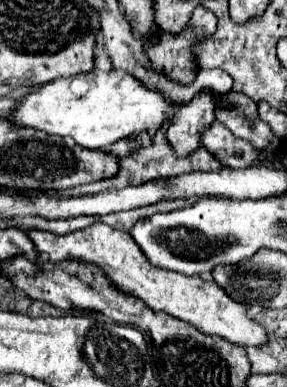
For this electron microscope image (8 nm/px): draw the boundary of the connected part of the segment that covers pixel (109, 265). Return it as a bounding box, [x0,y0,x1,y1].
[28,223,268,347]

